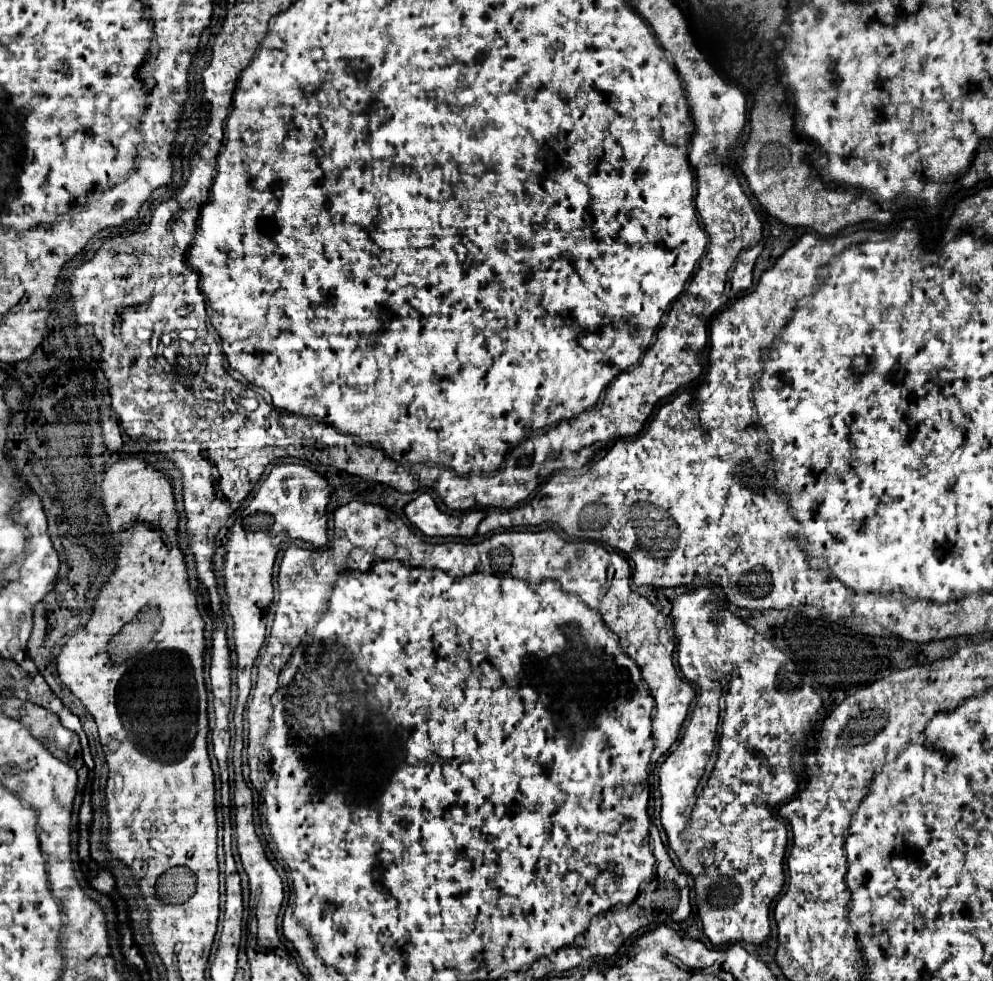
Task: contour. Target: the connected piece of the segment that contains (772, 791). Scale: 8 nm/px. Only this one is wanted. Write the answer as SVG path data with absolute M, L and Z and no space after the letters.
M700 587L696 591L684 593L680 597L674 599L674 607L672 607L672 621L674 621L674 635L678 639L678 665L680 671L684 673L684 677L698 689L696 695L696 703L694 709L690 713L690 721L688 727L684 731L684 735L680 737L680 741L676 743L676 747L670 751L670 755L666 757L666 761L660 765L660 797L662 797L662 811L660 811L660 819L662 819L662 827L668 833L668 841L670 841L670 849L678 855L680 865L694 877L696 883L696 895L698 895L698 913L704 925L704 935L712 941L712 945L726 945L726 943L738 943L738 941L746 941L746 943L762 943L768 939L770 935L770 905L774 901L774 897L782 891L784 887L784 853L786 853L786 825L776 817L776 809L788 801L788 797L792 797L798 789L798 767L792 759L794 747L796 745L806 745L808 743L808 735L812 731L814 719L822 707L822 699L820 695L812 689L810 683L804 681L804 675L798 671L796 663L792 659L788 659L782 651L778 651L768 639L764 639L762 635L758 635L754 629L750 629L742 619L734 617L726 605L722 605L714 595L710 587Z

